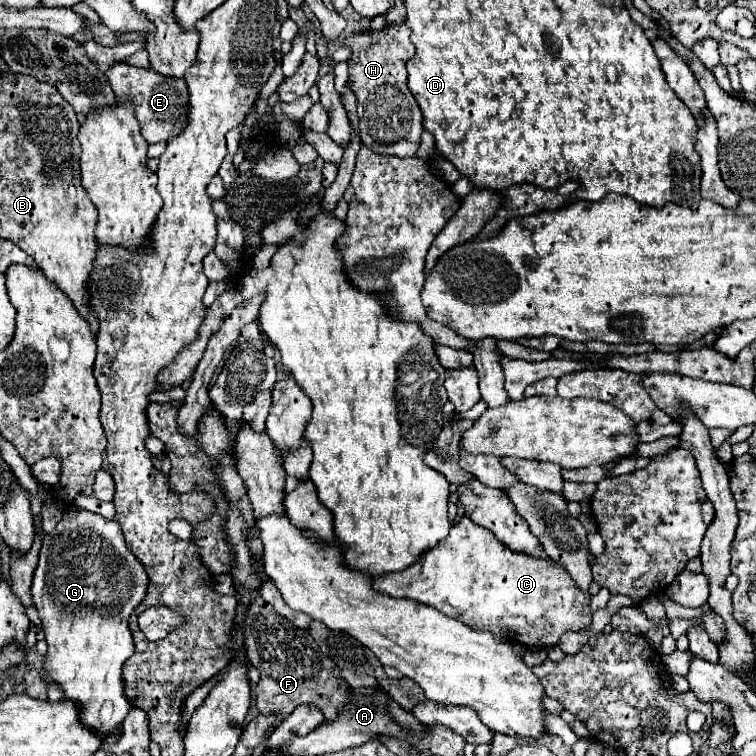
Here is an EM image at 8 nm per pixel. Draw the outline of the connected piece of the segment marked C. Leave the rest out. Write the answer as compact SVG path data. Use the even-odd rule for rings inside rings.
M461 516L459 524L451 526L449 536L435 550L425 552L407 570L373 578L373 590L393 598L409 598L433 606L439 612L461 620L473 630L485 630L501 638L511 638L511 642L523 644L527 648L555 646L565 632L587 628L593 614L589 608L591 594L579 590L559 562L551 558L527 556L523 552L511 552L511 548L503 546L489 530L473 524L467 516Z

